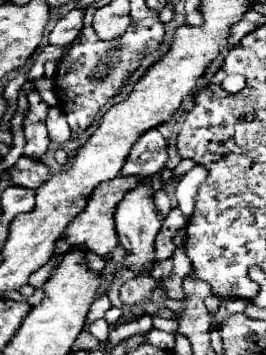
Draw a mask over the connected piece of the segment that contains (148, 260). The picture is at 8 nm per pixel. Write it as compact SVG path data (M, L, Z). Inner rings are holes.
M141 179L135 189L129 189L125 193L125 197L121 199L121 203L115 209L117 237L119 237L119 243L129 253L129 257L123 263L123 267L129 267L133 271L141 271L141 269L145 269L145 267L149 267L153 263L153 259L155 259L153 241L155 241L163 221L165 221L165 217L155 207L155 191L153 191L151 181L149 179Z

